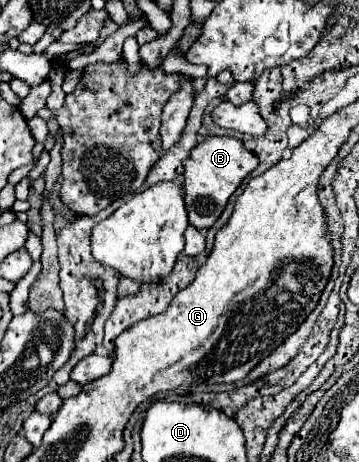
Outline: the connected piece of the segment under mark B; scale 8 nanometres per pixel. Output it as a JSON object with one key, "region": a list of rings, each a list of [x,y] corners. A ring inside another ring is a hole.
{"region":[[[205,136],[203,142],[199,142],[187,160],[183,160],[183,190],[185,190],[185,208],[189,214],[189,222],[203,230],[203,228],[211,228],[215,224],[215,220],[219,218],[219,214],[225,210],[225,204],[229,200],[229,196],[239,188],[239,184],[245,180],[245,176],[249,176],[259,164],[259,158],[249,152],[243,142],[239,138],[233,136]]]}

